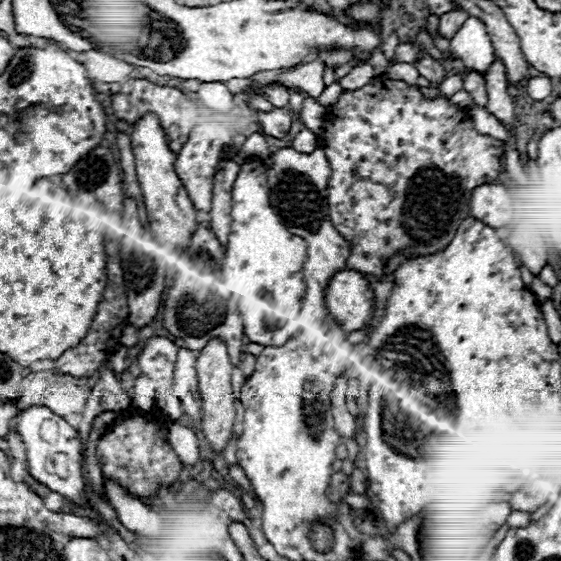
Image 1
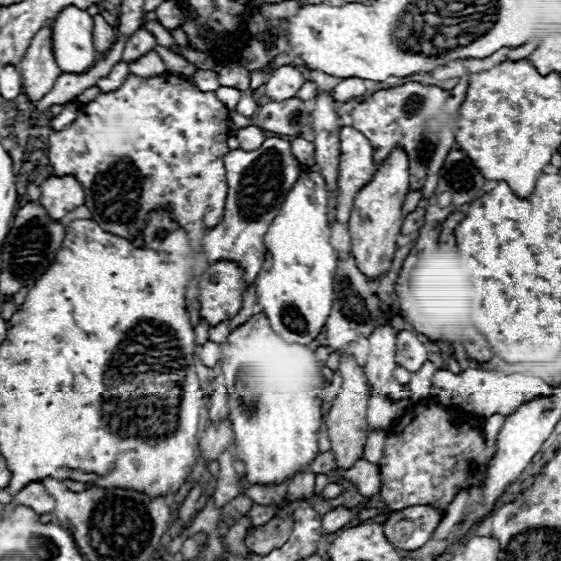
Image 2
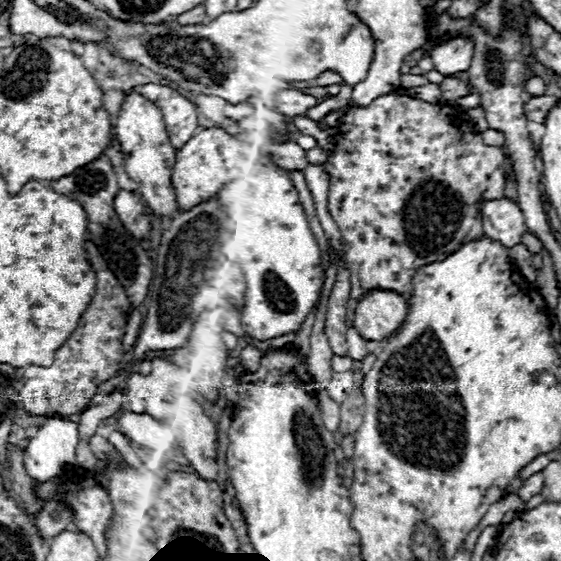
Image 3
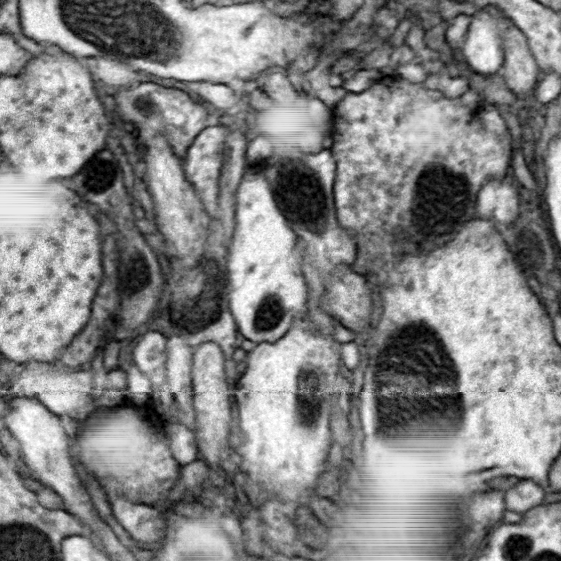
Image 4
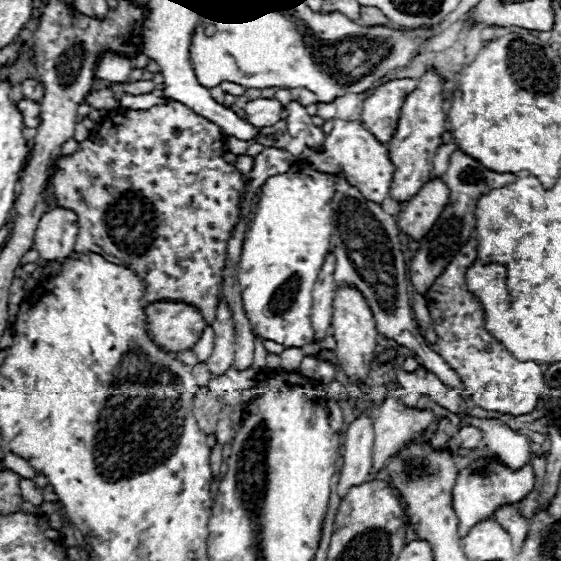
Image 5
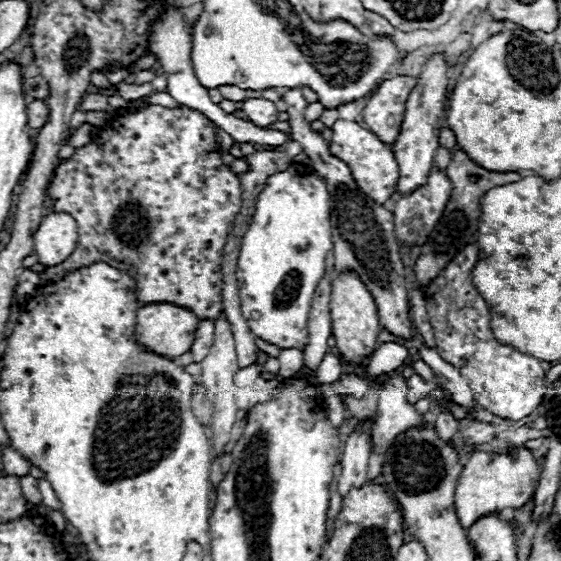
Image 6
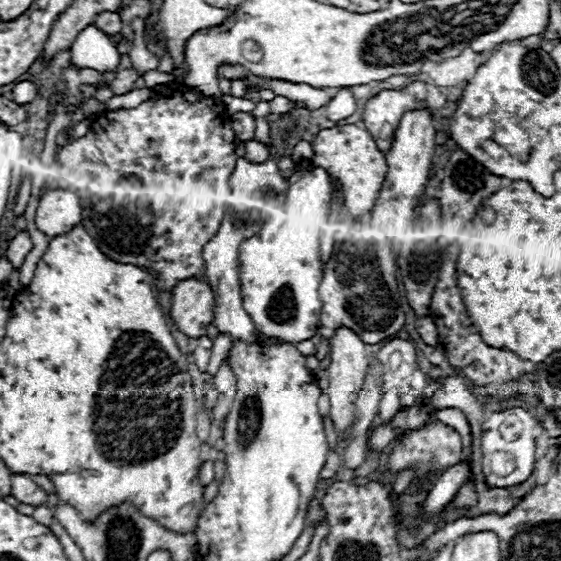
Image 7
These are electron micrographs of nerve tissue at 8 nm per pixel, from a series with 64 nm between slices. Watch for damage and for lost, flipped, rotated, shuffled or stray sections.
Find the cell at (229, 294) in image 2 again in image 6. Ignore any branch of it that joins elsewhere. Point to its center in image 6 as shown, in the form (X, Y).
(166, 329)

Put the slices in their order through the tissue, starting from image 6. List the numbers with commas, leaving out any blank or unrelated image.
6, 5, 3, 7, 1, 4, 2

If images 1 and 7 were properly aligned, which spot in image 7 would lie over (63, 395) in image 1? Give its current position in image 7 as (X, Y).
(498, 391)

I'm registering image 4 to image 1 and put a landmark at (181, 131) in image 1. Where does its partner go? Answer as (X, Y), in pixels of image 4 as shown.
(187, 134)

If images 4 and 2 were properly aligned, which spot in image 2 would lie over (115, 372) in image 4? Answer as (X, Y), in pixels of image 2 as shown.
(445, 372)

